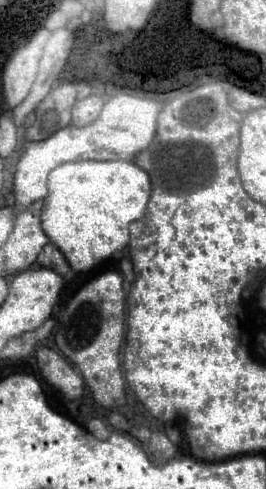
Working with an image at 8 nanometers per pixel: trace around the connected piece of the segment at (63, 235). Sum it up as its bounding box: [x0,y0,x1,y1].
[42,162,152,272]

